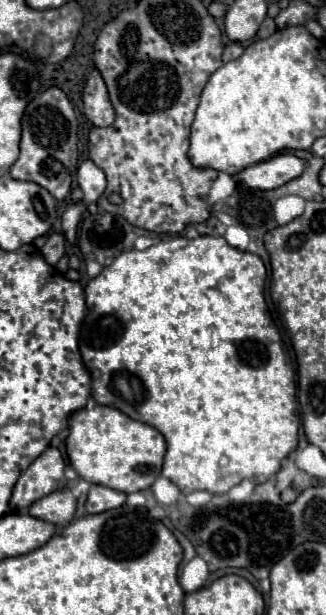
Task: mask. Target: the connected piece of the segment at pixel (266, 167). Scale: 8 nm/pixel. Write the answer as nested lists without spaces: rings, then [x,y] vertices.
[[[277,154],[265,162],[245,168],[237,174],[237,180],[245,188],[255,190],[273,190],[289,180],[301,176],[305,170],[305,160],[295,154]]]

